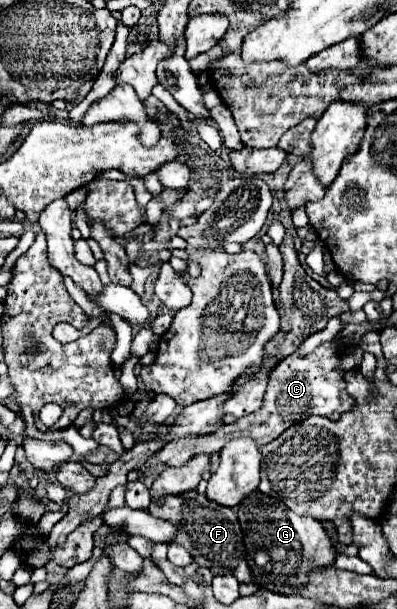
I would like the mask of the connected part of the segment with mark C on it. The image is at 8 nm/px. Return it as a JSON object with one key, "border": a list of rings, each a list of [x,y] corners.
{"border":[[[323,342],[307,356],[291,354],[285,360],[281,360],[269,374],[263,402],[265,406],[257,414],[249,414],[235,424],[225,424],[221,426],[221,430],[217,430],[217,434],[207,434],[205,438],[181,438],[177,442],[167,444],[153,458],[149,458],[149,462],[143,468],[161,464],[183,466],[197,454],[219,452],[229,440],[239,436],[253,438],[259,446],[263,446],[281,436],[291,424],[301,422],[309,416],[325,416],[329,420],[339,420],[345,412],[349,412],[355,406],[355,400],[345,390],[345,370],[341,368],[341,350],[333,348],[333,342]]]}

